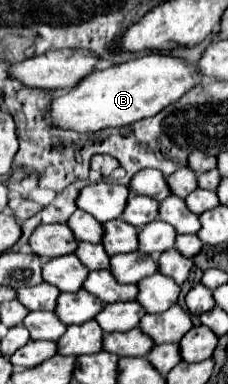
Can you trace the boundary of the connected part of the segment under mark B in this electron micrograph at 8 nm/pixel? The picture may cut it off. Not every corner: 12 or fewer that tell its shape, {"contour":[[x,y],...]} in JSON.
{"contour":[[183,57],[87,75],[47,119],[79,133],[153,117],[197,85]]}

